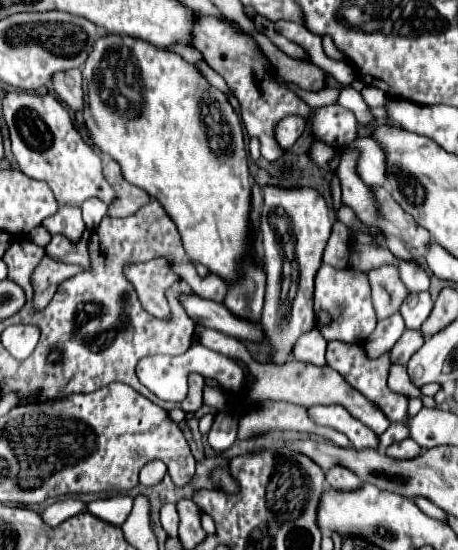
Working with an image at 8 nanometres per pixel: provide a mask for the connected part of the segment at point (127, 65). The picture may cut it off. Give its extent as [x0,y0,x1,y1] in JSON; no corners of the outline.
[83,34,263,286]

